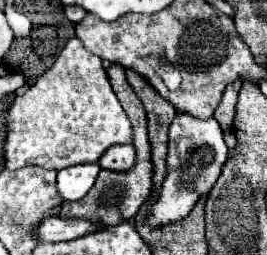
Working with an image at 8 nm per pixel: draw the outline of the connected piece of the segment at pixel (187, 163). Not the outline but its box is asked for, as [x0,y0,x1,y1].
[146,113,228,227]

